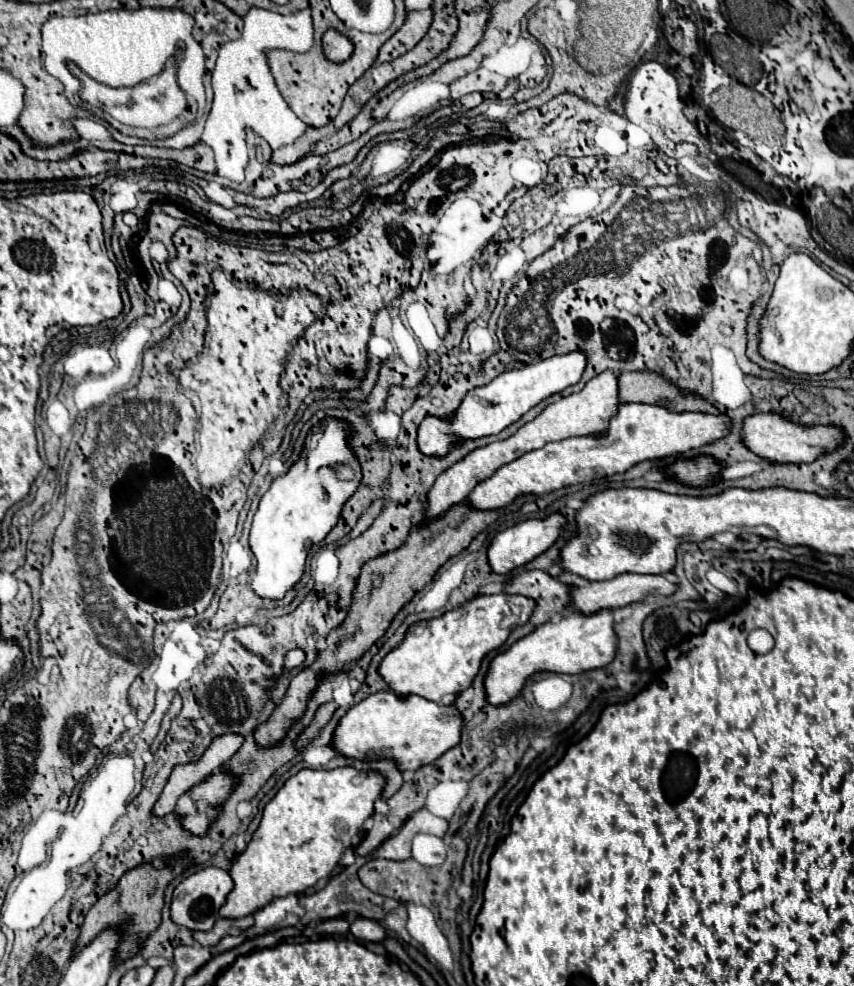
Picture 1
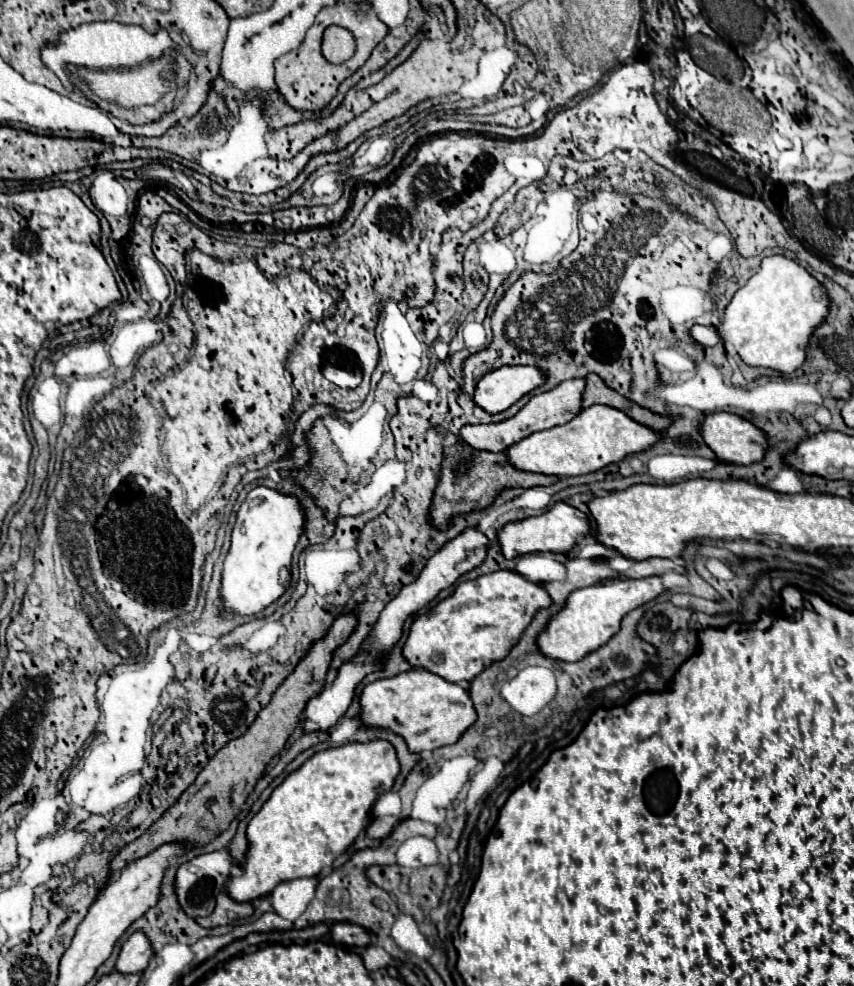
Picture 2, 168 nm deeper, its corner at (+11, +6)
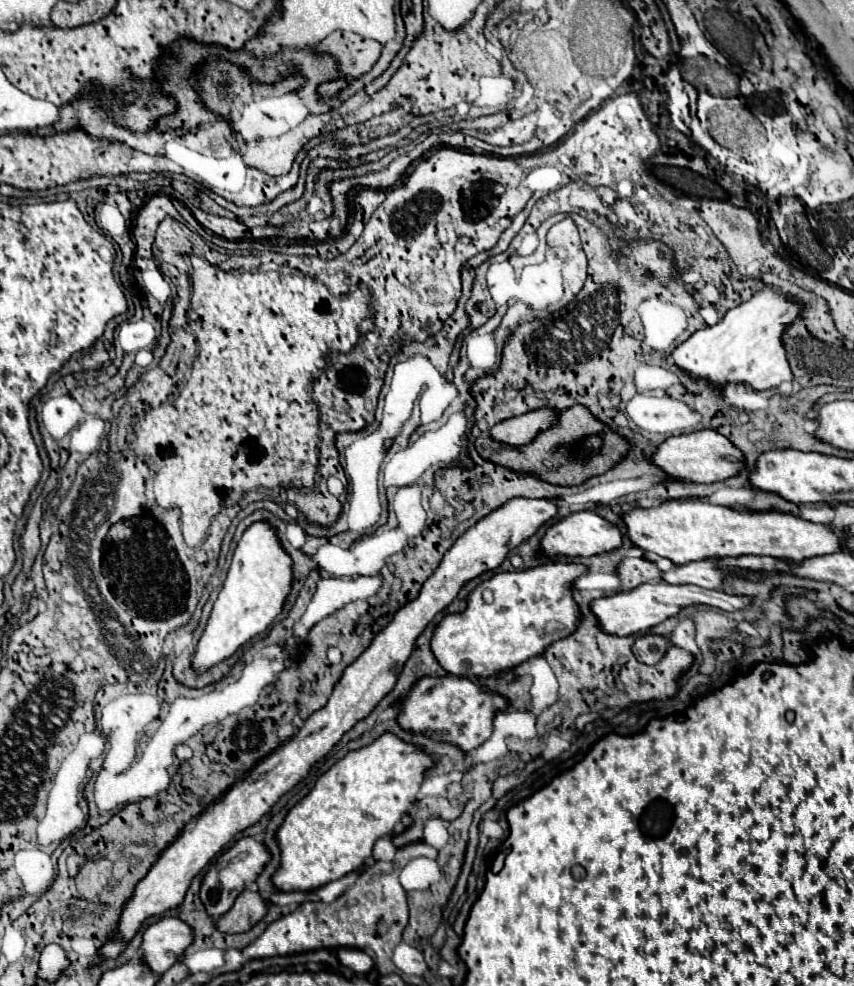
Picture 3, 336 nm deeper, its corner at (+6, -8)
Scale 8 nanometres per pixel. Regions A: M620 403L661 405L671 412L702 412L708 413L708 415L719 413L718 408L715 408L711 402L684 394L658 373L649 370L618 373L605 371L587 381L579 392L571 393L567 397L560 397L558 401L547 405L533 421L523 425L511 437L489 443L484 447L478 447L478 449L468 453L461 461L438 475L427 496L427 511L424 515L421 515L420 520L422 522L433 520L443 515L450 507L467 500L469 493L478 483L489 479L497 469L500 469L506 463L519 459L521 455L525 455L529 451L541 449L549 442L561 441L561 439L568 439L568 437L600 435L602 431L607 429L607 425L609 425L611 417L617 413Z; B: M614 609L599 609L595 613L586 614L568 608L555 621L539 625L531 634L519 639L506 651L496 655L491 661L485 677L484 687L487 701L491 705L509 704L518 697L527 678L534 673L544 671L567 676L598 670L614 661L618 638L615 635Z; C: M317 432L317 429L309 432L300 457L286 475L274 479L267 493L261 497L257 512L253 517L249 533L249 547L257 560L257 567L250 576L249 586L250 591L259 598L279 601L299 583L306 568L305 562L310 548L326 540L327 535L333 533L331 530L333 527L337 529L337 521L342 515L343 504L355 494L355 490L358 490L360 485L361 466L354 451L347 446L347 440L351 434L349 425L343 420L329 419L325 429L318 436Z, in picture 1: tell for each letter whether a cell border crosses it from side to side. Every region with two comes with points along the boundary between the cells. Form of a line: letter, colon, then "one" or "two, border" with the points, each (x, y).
A: two, border (617, 373), (615, 375), (619, 403)
B: one
C: one

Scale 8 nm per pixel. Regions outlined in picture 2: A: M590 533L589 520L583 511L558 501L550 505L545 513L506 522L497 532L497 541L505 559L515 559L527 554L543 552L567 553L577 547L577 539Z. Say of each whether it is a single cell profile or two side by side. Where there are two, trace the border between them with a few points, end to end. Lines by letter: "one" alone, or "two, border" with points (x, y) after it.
A: one

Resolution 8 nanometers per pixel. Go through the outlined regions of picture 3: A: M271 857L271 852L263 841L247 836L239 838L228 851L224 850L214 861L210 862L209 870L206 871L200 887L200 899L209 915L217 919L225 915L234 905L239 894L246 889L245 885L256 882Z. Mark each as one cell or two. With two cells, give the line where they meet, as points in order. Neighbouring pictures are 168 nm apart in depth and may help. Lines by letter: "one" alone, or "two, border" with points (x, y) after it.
A: one

